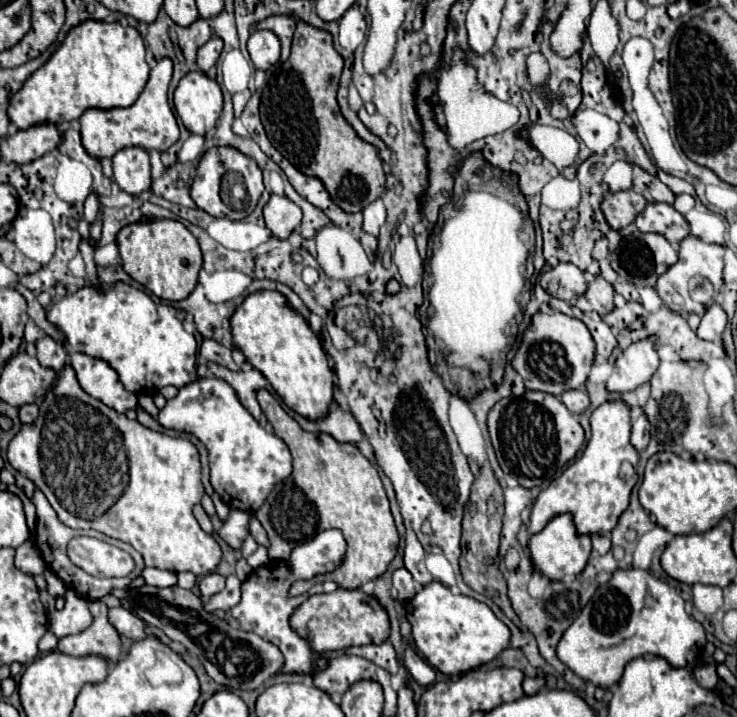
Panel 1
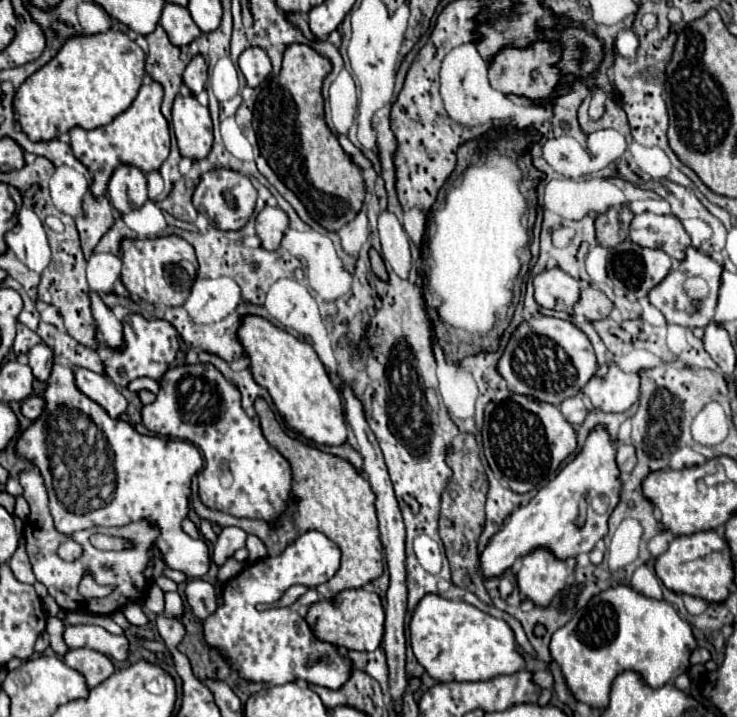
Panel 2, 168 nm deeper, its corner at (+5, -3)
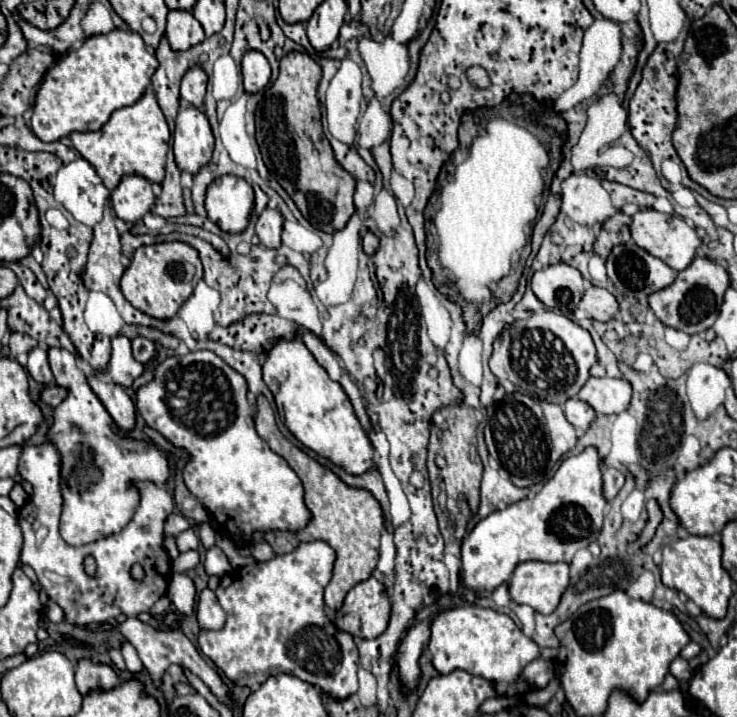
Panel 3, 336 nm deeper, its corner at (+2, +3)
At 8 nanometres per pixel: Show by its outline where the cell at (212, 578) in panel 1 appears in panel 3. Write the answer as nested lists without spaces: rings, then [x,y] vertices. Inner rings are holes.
[[[204,589],[198,595],[196,615],[198,615],[198,623],[202,629],[220,629],[222,623],[226,621],[226,613],[222,611],[214,591],[210,591],[210,589]]]

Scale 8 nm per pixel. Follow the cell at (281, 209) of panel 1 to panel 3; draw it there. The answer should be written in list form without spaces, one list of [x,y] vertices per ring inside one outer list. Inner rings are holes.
[[[264,209],[262,215],[258,217],[256,223],[256,235],[260,237],[260,243],[270,249],[278,249],[280,243],[280,233],[282,233],[282,223],[284,217],[278,209]]]

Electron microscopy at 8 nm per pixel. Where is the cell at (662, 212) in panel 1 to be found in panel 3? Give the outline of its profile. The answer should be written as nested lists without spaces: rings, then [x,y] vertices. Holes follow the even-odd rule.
[[[640,209],[632,217],[630,231],[632,231],[632,239],[636,241],[638,247],[642,247],[642,249],[650,251],[654,257],[662,259],[674,271],[686,269],[690,265],[690,261],[694,259],[698,245],[702,243],[700,237],[696,241],[696,229],[692,229],[682,217],[678,217],[678,215],[666,215],[666,213],[654,211],[654,209]]]

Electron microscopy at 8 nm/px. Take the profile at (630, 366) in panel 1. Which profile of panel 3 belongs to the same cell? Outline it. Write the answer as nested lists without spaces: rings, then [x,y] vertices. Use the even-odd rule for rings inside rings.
[[[590,377],[586,385],[580,389],[578,397],[594,407],[596,413],[610,415],[622,413],[630,407],[632,401],[632,385],[626,379],[610,379],[610,377]]]

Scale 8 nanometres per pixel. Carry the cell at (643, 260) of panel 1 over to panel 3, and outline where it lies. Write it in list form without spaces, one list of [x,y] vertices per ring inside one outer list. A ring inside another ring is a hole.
[[[626,243],[612,249],[612,259],[614,275],[618,277],[616,285],[624,291],[624,295],[636,297],[642,305],[646,305],[650,293],[668,287],[676,279],[672,267],[636,243]]]

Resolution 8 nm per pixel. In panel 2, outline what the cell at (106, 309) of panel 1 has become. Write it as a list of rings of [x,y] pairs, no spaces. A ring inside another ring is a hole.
[[[129,315],[129,323],[125,323],[123,329],[125,329],[125,349],[113,351],[113,357],[103,361],[107,377],[117,387],[125,387],[129,381],[137,377],[151,377],[159,381],[163,373],[169,369],[169,365],[173,363],[179,349],[175,327],[167,321],[161,321],[161,325],[153,325],[145,321],[141,315]]]

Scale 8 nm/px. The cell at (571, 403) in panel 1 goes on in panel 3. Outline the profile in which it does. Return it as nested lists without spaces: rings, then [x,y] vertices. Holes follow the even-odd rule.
[[[572,397],[564,403],[564,413],[566,413],[566,419],[580,431],[586,431],[586,427],[590,427],[590,423],[596,417],[594,409],[578,397]]]

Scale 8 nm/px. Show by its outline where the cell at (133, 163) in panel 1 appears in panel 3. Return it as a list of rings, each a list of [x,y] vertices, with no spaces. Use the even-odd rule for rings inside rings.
[[[126,175],[110,195],[112,209],[126,223],[140,221],[154,205],[152,183],[142,175]]]

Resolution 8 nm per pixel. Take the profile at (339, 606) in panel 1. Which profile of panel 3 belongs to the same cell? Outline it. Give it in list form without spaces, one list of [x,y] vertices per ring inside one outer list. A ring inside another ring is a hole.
[[[370,577],[352,587],[342,607],[334,615],[334,625],[350,635],[362,635],[362,639],[376,639],[382,635],[390,621],[390,601],[386,587]]]

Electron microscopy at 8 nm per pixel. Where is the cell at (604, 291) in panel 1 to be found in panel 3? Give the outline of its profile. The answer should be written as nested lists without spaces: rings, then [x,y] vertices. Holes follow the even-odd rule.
[[[592,285],[584,291],[584,297],[578,307],[584,309],[596,321],[610,321],[618,311],[618,301],[610,291]]]

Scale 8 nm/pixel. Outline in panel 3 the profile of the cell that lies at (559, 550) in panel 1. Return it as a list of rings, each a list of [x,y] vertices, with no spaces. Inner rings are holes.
[[[524,561],[514,569],[512,581],[508,583],[510,597],[516,603],[526,603],[538,613],[552,613],[562,597],[562,591],[568,587],[568,563],[542,563],[542,561]]]

